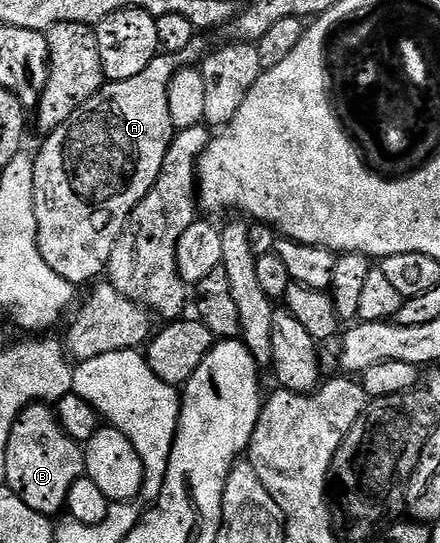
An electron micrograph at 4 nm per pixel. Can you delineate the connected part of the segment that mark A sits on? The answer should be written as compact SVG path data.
M197 35L190 43L190 47L186 47L186 51L181 53L161 52L152 60L150 67L146 67L146 71L141 71L138 75L134 75L134 79L122 79L121 81L108 81L100 88L90 99L86 99L86 103L82 103L82 107L78 107L78 111L74 111L74 115L70 115L70 119L66 119L66 123L62 123L62 127L58 127L53 133L47 134L43 138L44 146L34 153L34 215L38 219L38 245L42 251L42 257L46 259L46 263L50 263L50 267L54 271L58 271L58 275L62 275L62 279L66 279L71 285L83 287L87 281L95 282L96 276L103 274L108 268L108 260L114 251L114 247L118 243L118 239L124 230L124 224L128 221L128 216L134 211L134 207L148 192L154 187L154 183L159 179L162 171L162 163L166 163L166 151L170 151L172 141L176 138L177 129L170 119L170 103L168 102L168 88L170 87L170 79L174 79L174 75L180 69L192 67L197 64L205 56L203 36Z

